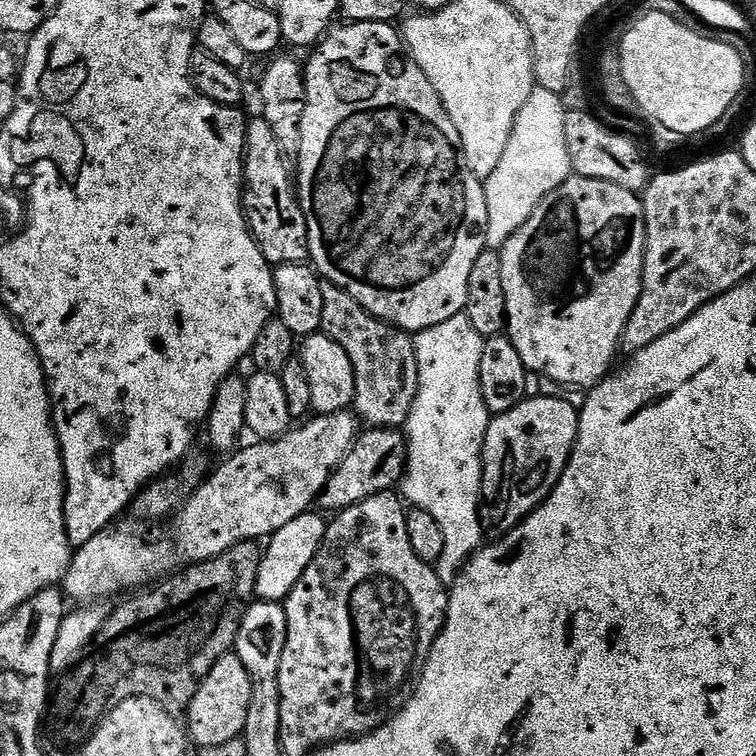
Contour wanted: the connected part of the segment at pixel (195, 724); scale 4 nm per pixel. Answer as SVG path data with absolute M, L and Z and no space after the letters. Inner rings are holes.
M225 654L215 660L212 669L204 673L204 679L196 685L186 709L188 716L188 736L196 743L197 749L210 746L222 746L222 742L237 739L244 731L244 719L247 716L250 695L248 692L248 674L233 654Z

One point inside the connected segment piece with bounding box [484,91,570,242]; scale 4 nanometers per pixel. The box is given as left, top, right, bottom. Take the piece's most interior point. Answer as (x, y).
(532, 162)

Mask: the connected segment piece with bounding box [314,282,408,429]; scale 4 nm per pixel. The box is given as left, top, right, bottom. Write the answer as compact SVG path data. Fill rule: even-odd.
M320 282L315 285L314 291L319 311L319 331L342 349L352 367L351 411L363 423L365 420L369 429L399 429L408 418L401 333L393 325L371 316L358 301L350 298L350 294L346 294L338 286Z

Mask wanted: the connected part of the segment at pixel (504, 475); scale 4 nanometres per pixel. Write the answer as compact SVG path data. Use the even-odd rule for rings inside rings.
M536 396L533 400L528 400L528 398L521 399L520 403L516 404L508 412L501 412L499 414L493 415L489 419L486 427L482 432L482 443L478 448L478 455L480 458L480 486L478 489L478 520L482 525L483 531L496 532L492 534L503 534L508 531L510 528L516 527L537 504L540 503L542 496L540 492L540 487L544 484L544 479L548 475L551 477L553 475L552 468L555 470L563 469L567 459L568 453L572 450L572 444L576 440L576 422L578 419L578 412L575 407L571 408L564 400L559 400L556 396Z

